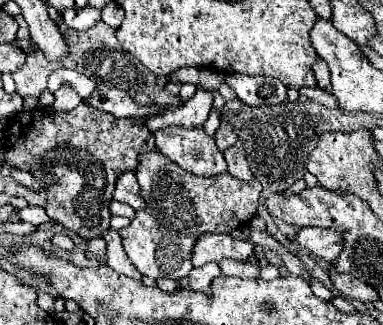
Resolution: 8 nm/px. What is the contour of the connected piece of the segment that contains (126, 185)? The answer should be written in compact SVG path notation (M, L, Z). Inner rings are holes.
M123 172L123 176L119 176L119 180L115 184L113 198L119 202L127 202L135 210L147 208L147 202L141 198L141 188L139 188L135 172Z

